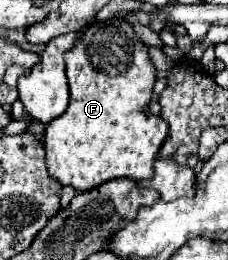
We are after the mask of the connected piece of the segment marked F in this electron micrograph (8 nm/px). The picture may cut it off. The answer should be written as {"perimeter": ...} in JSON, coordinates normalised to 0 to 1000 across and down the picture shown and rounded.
{"perimeter":[[[509,65],[404,88],[281,227],[307,404],[281,442],[202,481],[211,665],[333,735],[386,735],[518,681],[588,696],[667,681],[667,635],[737,512],[737,473],[640,419],[684,258],[588,96]]]}

